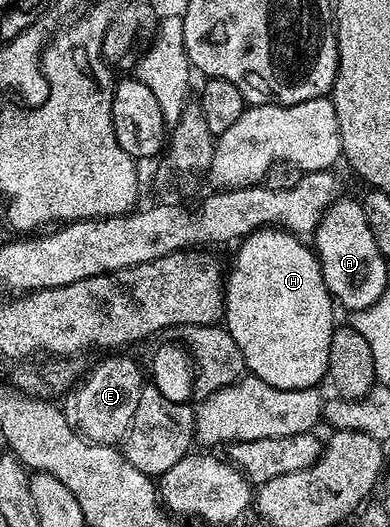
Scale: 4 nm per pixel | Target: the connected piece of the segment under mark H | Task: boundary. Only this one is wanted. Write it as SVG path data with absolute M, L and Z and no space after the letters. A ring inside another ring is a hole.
M264 227L260 231L254 231L237 244L238 252L234 255L234 268L231 271L229 268L224 275L224 326L230 332L232 341L236 341L236 345L240 345L240 353L246 362L246 371L276 389L300 389L303 391L305 387L318 387L321 379L325 380L328 375L328 349L336 326L336 320L334 320L336 304L324 285L322 264L319 263L317 254L307 244L306 248L302 243L305 242L299 236L292 235L278 227Z

